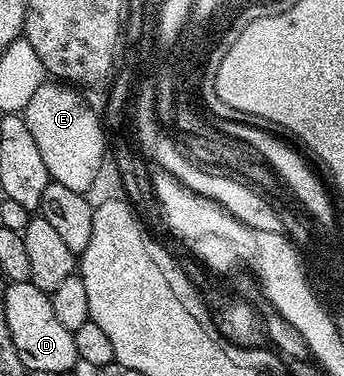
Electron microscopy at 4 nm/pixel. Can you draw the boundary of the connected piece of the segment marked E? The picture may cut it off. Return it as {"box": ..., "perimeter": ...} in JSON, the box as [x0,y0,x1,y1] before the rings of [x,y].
{"box":[21,81,109,193],"perimeter":[[[44,81],[21,114],[29,125],[29,133],[33,133],[33,141],[37,141],[37,149],[41,149],[45,169],[52,180],[74,191],[87,193],[103,167],[103,154],[108,154],[109,139],[107,141],[103,136],[105,127],[100,116],[95,116],[94,109],[78,93],[74,86]]]}

